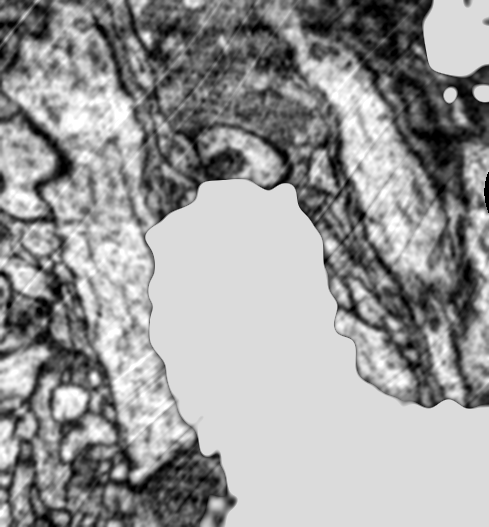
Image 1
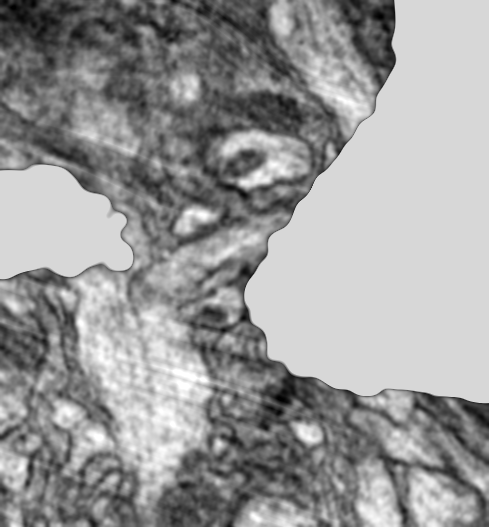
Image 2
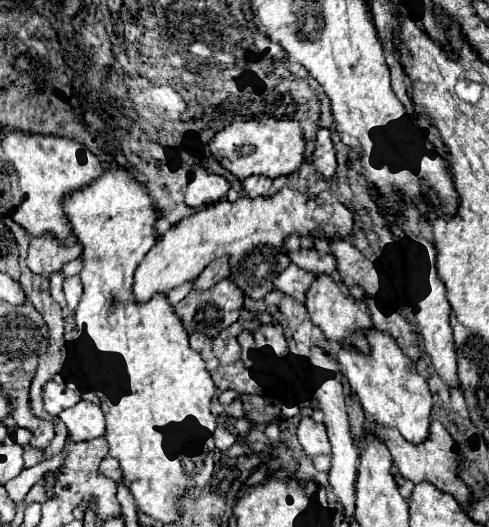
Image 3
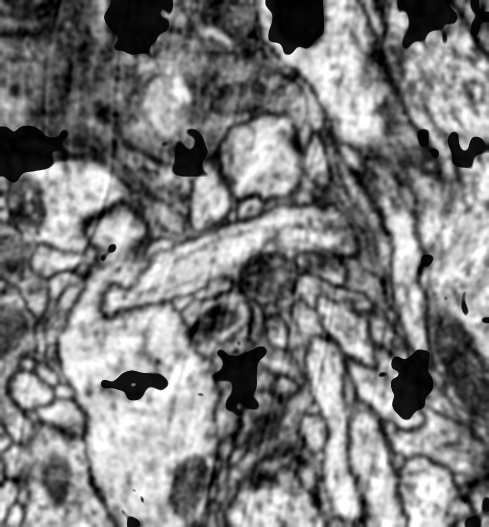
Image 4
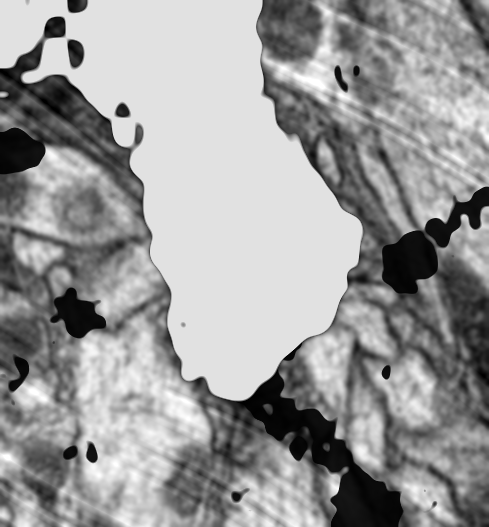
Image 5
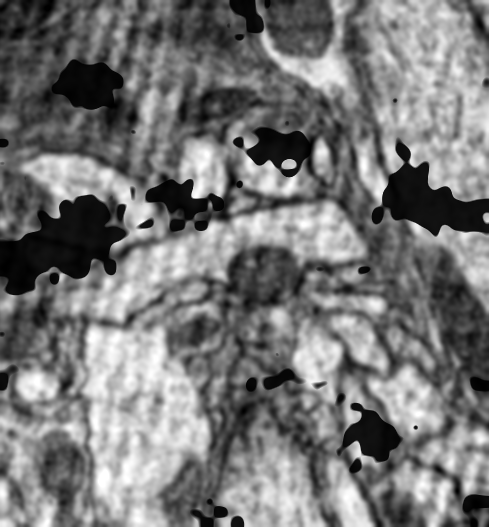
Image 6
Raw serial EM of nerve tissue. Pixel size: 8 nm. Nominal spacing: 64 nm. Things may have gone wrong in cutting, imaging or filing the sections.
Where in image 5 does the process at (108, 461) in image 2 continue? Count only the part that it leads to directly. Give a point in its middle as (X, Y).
(33, 458)

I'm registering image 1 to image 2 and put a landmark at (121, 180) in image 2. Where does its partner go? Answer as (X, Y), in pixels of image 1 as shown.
(118, 166)

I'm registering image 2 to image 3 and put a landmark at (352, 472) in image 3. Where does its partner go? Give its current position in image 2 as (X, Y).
(348, 459)

